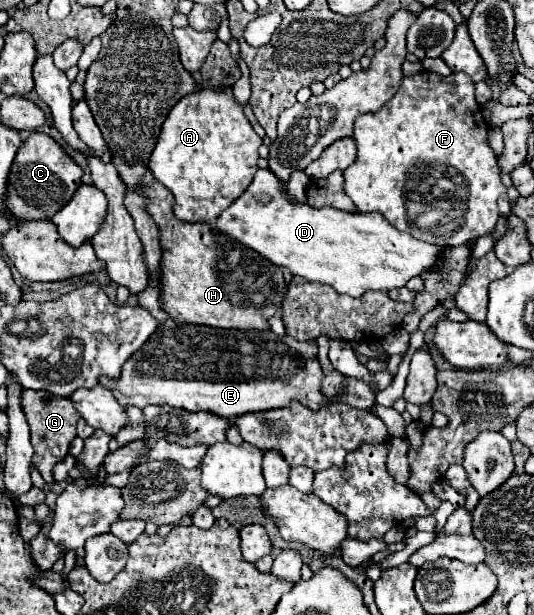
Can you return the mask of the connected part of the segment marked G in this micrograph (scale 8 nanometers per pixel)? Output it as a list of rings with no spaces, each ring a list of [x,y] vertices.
[[[24,390],[22,408],[30,424],[30,436],[32,436],[32,446],[34,446],[32,464],[42,472],[44,480],[50,484],[54,482],[54,474],[52,474],[54,466],[60,460],[64,460],[70,448],[70,442],[76,438],[76,424],[80,420],[80,414],[72,408],[72,402],[68,398],[60,398],[44,390]]]

